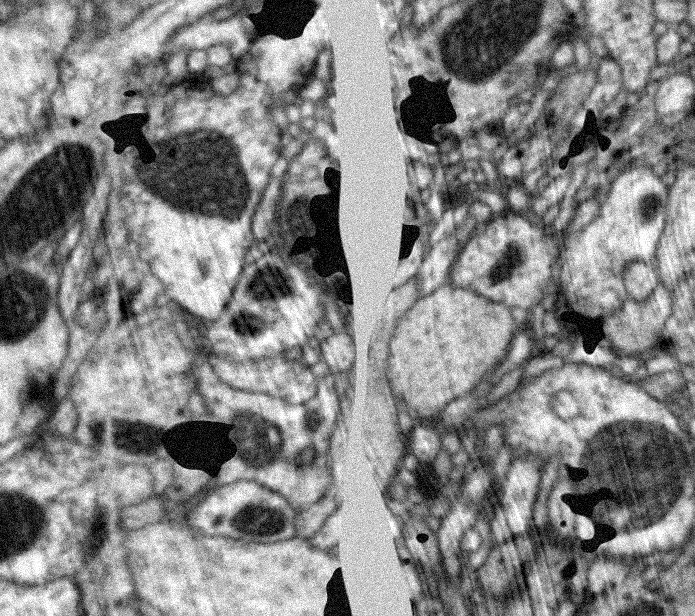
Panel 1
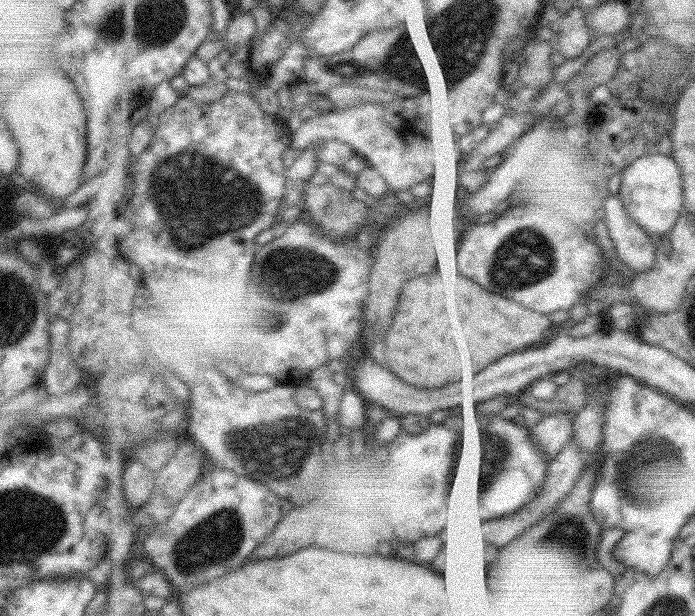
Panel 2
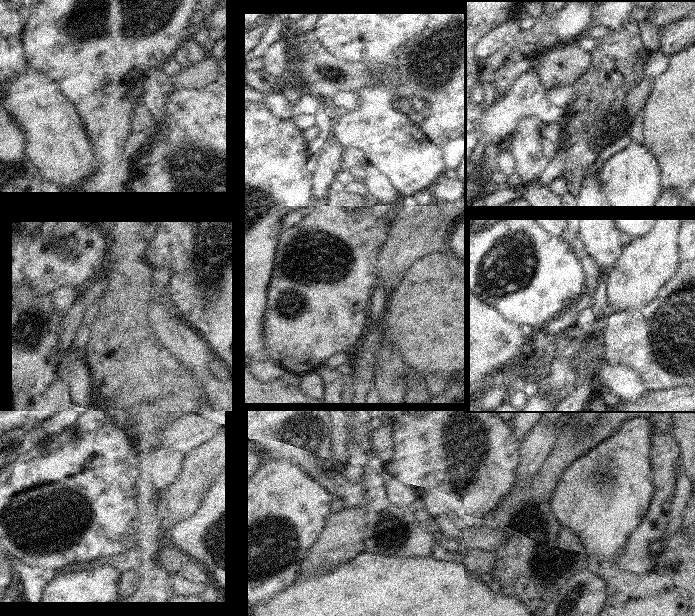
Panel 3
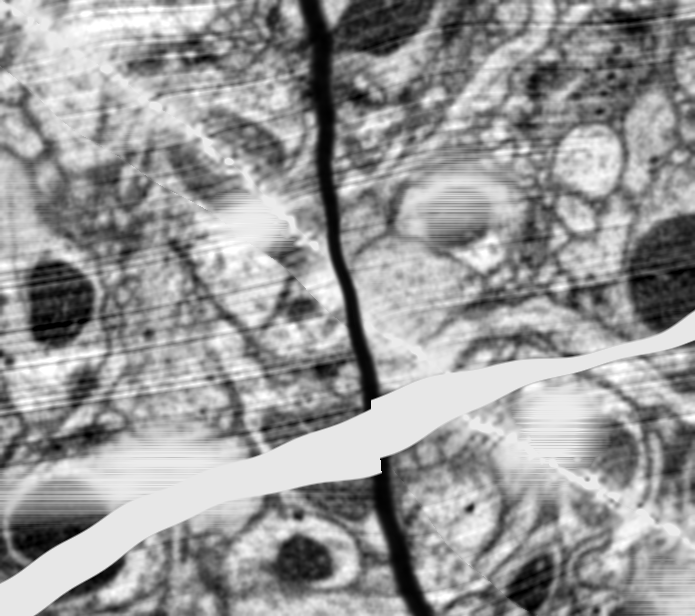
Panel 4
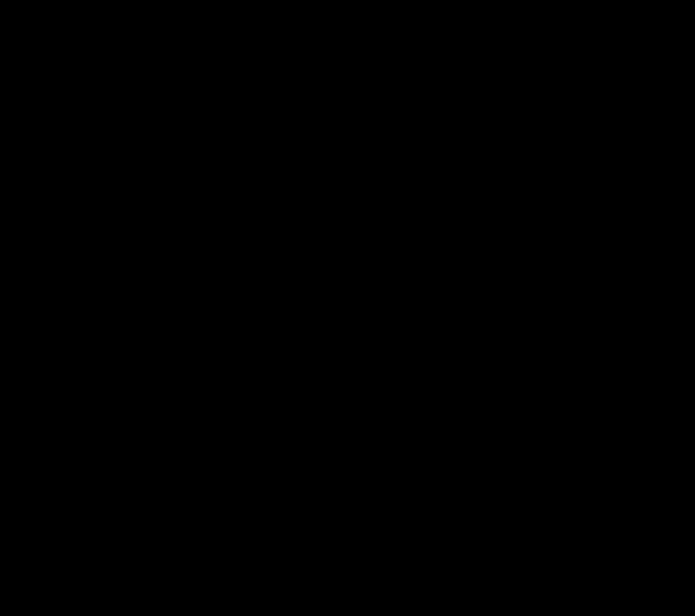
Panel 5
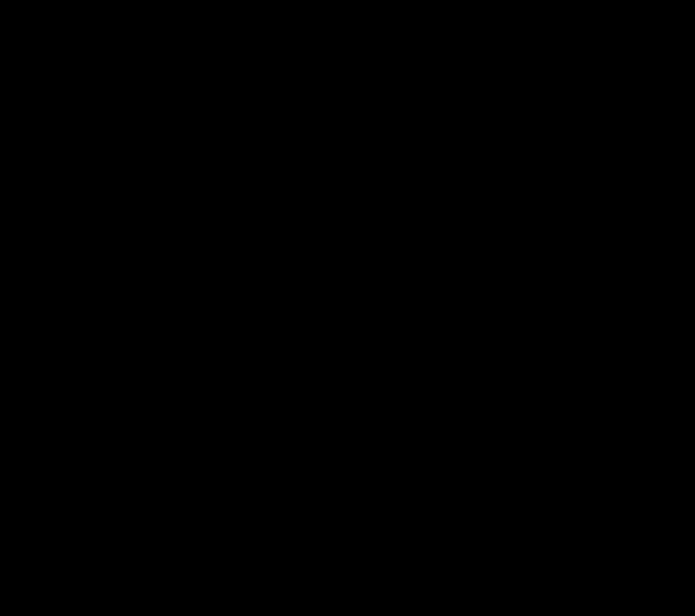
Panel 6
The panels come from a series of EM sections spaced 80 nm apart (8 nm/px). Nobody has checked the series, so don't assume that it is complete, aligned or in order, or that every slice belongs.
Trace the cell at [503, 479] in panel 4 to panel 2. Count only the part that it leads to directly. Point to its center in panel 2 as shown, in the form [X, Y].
[554, 433]

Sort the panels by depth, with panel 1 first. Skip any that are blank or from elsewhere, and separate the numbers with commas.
1, 4, 2, 3

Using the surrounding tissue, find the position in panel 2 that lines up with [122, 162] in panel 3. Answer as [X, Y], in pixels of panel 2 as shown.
[120, 183]

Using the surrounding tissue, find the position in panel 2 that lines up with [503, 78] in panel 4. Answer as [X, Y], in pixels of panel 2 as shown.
[561, 120]

